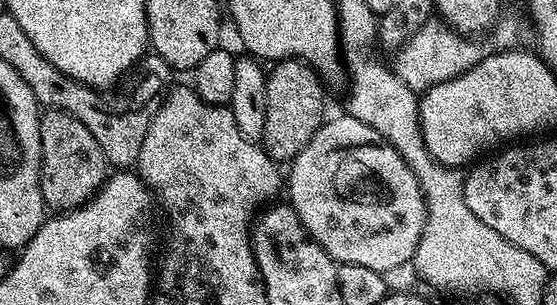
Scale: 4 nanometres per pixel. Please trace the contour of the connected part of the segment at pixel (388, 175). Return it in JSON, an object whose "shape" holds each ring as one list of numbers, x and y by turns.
{"shape":[[341,114,333,118,325,119,320,128,314,134,314,138,310,138,308,145,299,152,293,160,290,161,289,170,286,172,286,196,290,201,292,209,298,214,298,218,302,222,302,226,312,239,318,242,318,246,322,246,322,250,326,250,326,254,332,257,337,264,353,264,354,266,370,266,370,270,378,270,385,274,391,274,395,268,400,268,403,264,407,265,411,261,412,255,416,253,418,242,422,238,422,230,424,222,428,218,428,212,424,208,424,195,420,189,420,183,410,170,410,166,406,166,406,162,396,150,394,146,390,146,390,142,386,142,386,138,382,138,382,134,378,134,378,130,370,130,370,126,366,126,366,122,358,122,358,118,347,114]]}

